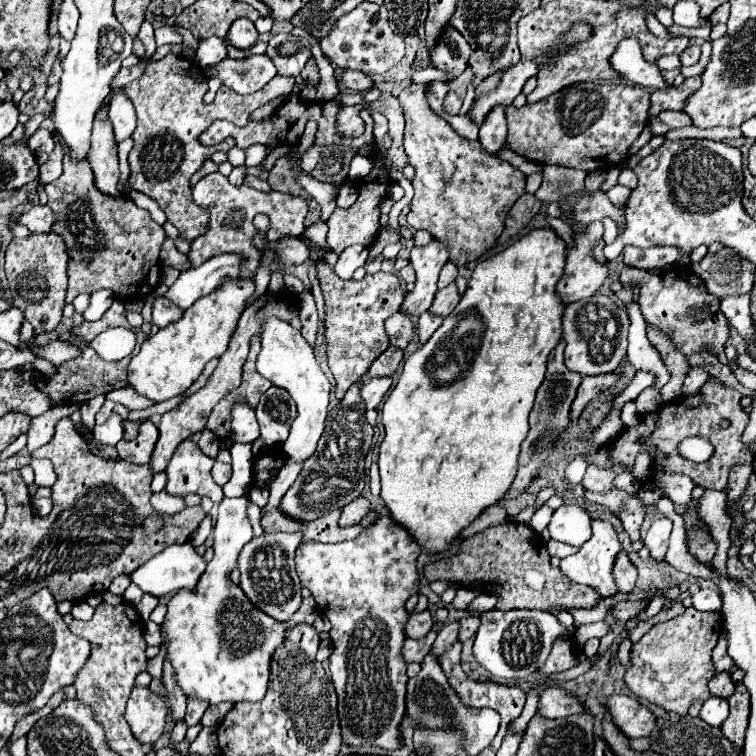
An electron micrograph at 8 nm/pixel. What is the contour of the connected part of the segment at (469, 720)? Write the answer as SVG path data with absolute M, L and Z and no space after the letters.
M429 653L423 663L417 677L407 681L407 715L415 719L417 725L425 725L429 729L449 729L449 727L461 727L465 731L465 751L469 755L481 753L495 737L499 729L499 713L493 709L469 709L461 703L461 699L455 695L455 691L449 687L441 665L433 653Z

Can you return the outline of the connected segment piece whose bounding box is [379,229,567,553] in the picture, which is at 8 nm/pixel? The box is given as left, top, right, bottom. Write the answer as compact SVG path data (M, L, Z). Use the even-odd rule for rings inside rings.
M535 229L531 231L529 235L521 237L517 243L509 245L505 251L497 253L495 257L479 263L473 271L473 277L469 281L469 287L465 291L465 295L461 297L459 305L455 307L455 311L443 321L443 325L437 329L435 335L431 335L431 339L421 345L403 365L403 373L395 385L395 389L391 391L389 399L385 401L383 409L381 409L381 421L385 425L385 439L383 443L379 445L379 475L381 475L381 499L385 503L385 507L389 509L393 521L397 525L401 525L413 539L415 543L419 543L427 553L443 553L447 551L453 541L459 537L459 533L465 529L465 525L471 525L487 507L499 503L507 491L511 489L511 483L517 475L517 469L519 469L519 449L521 449L521 443L523 439L527 437L527 431L529 431L529 413L533 409L533 401L535 401L535 393L545 377L545 365L547 365L547 355L551 353L551 349L559 343L561 339L561 315L563 315L563 309L565 305L561 303L561 299L555 295L555 285L557 281L561 279L563 275L563 267L565 267L565 241L559 239L555 235L555 231L551 229ZM457 333L459 335L473 335L475 339L479 339L479 349L477 353L473 355L473 361L469 363L469 369L465 371L465 375L461 379L457 379L457 383L453 385L443 385L439 387L431 375L427 373L427 365L431 361L431 357L435 355L435 349L439 347L439 343L447 337L447 335L453 335Z

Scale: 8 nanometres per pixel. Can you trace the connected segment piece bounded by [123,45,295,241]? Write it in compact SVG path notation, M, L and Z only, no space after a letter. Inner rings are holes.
M171 45L171 51L161 61L147 63L143 75L123 87L123 93L131 99L137 111L137 127L131 135L135 145L129 153L131 187L155 199L167 215L167 221L173 223L187 241L197 239L207 231L207 211L193 203L189 179L215 151L229 151L235 145L235 139L225 139L207 147L199 141L199 135L217 119L231 121L237 127L247 125L249 115L255 109L279 95L291 93L293 85L295 77L281 75L275 75L265 89L253 95L239 95L223 85L219 97L215 97L213 103L205 103L203 95L209 89L205 71L193 67L191 59L183 57L181 45Z

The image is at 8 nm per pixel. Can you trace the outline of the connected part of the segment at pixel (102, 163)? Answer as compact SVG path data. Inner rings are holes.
M107 107L99 111L95 117L93 135L91 135L91 151L87 161L93 169L97 189L111 197L121 197L121 191L117 187L119 183L117 141L113 135L113 125L107 117Z

